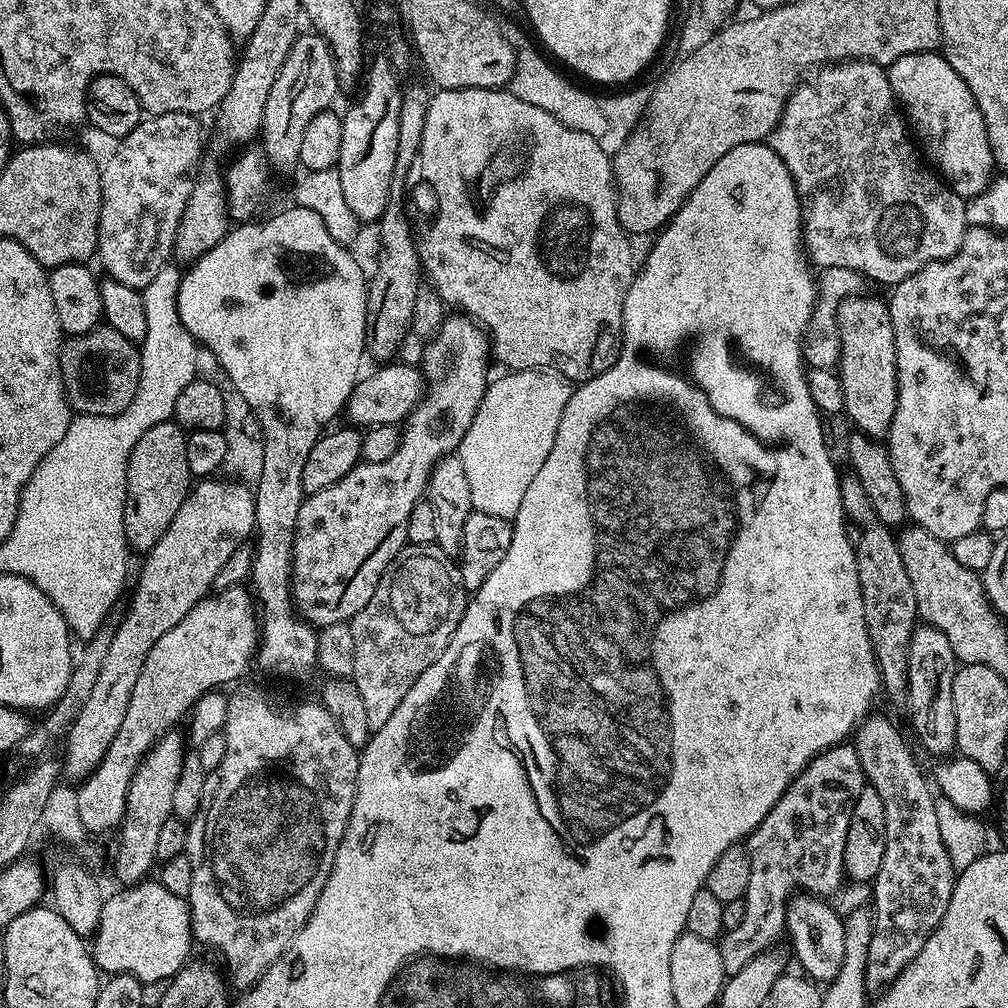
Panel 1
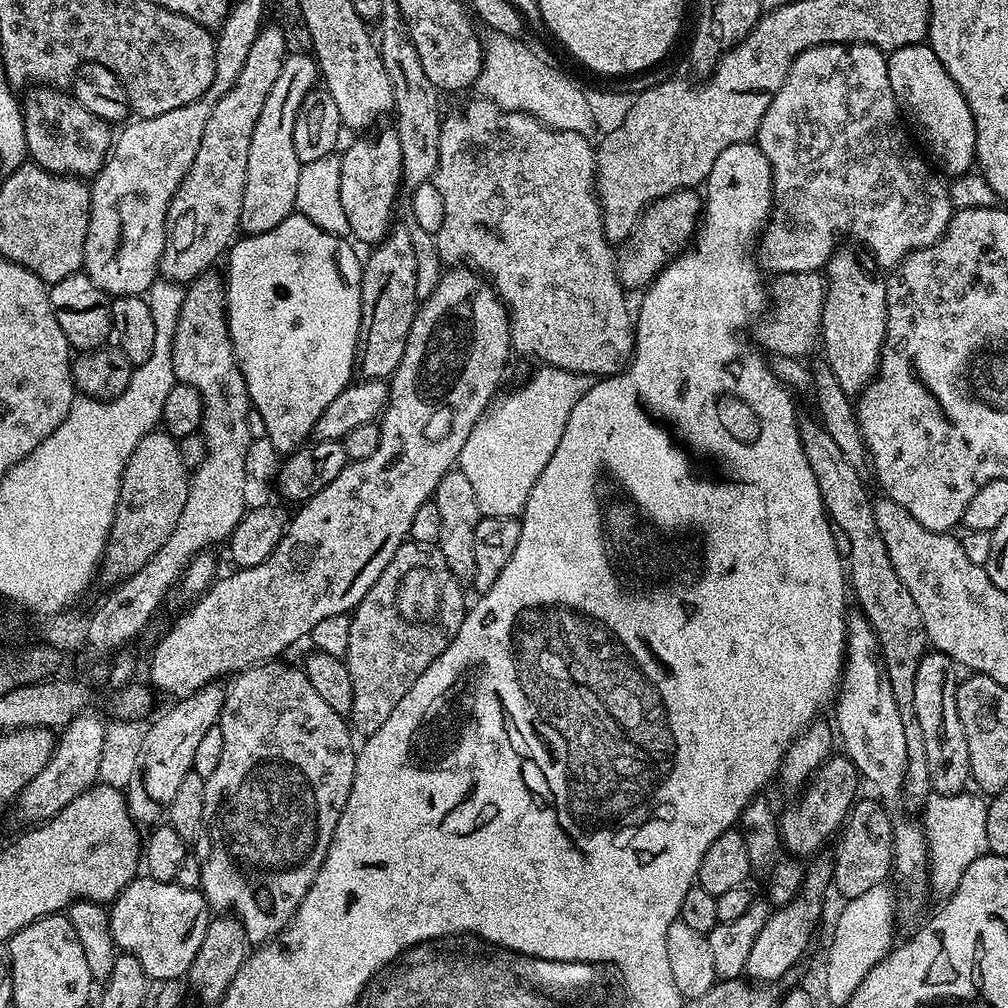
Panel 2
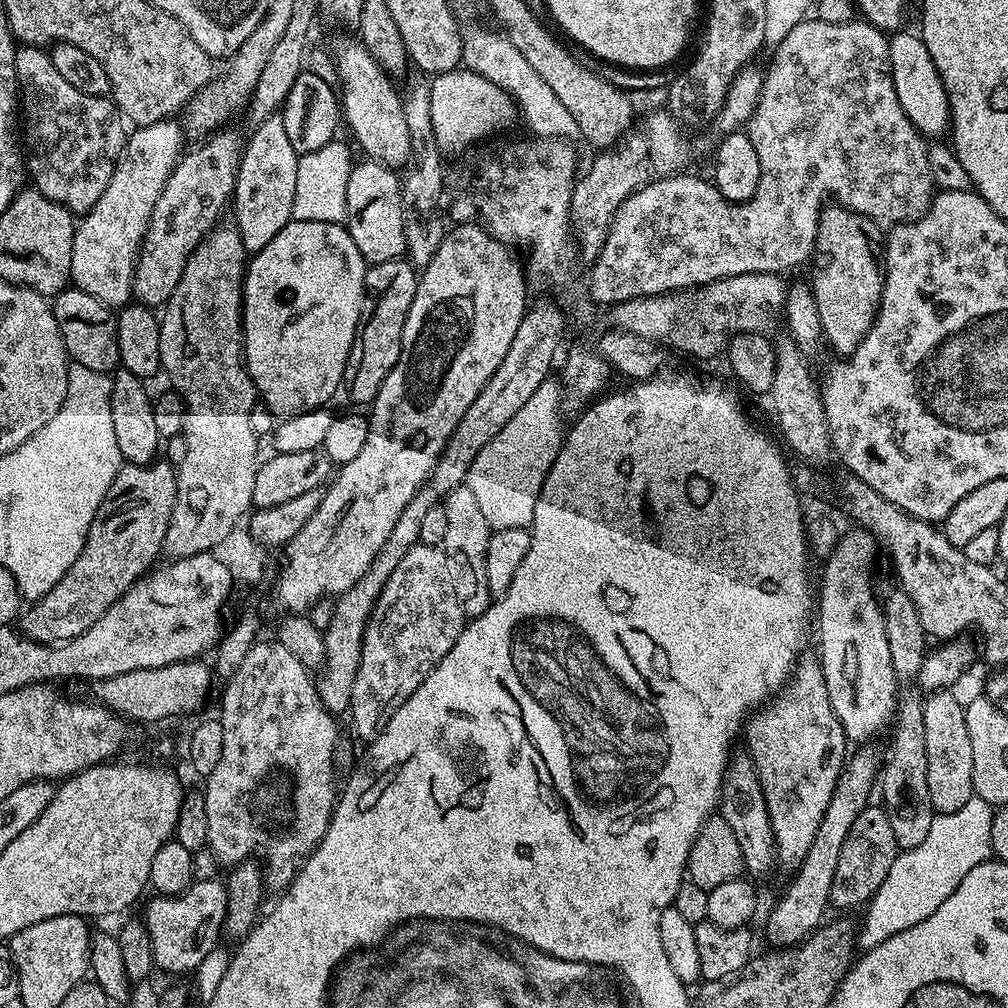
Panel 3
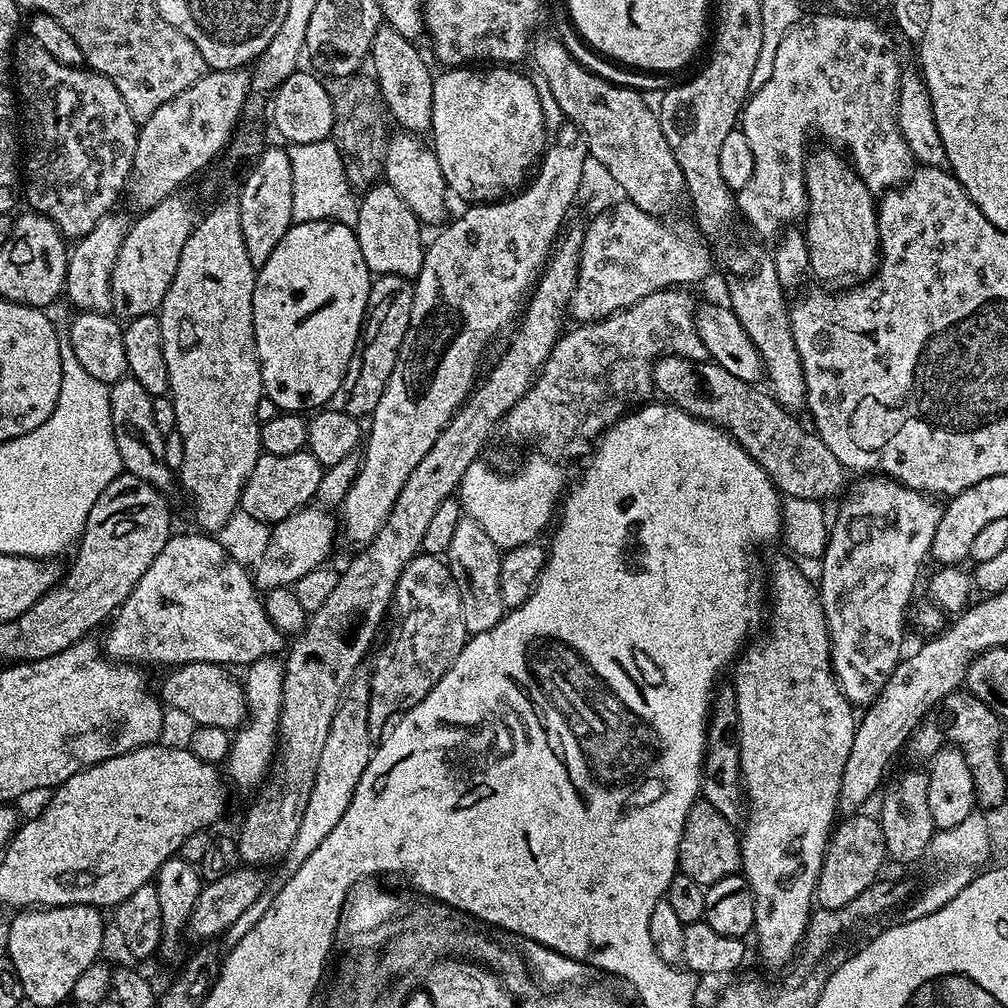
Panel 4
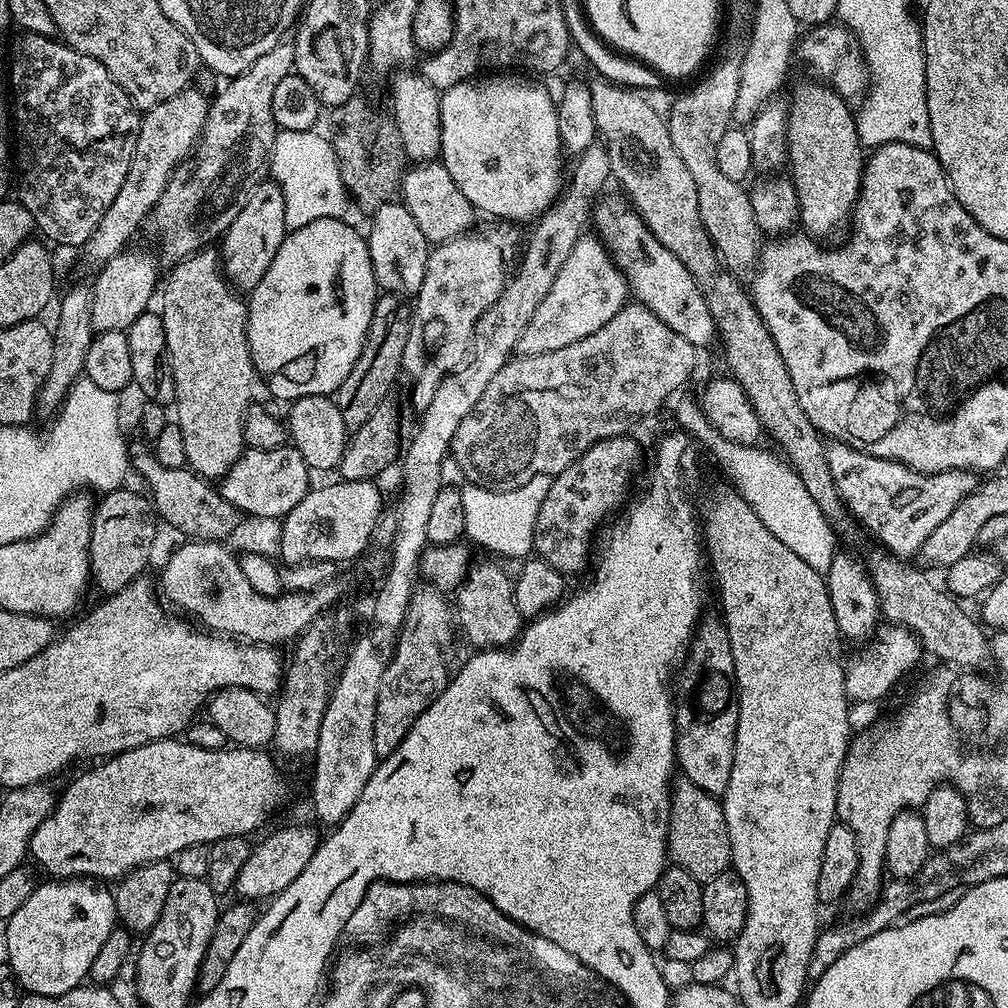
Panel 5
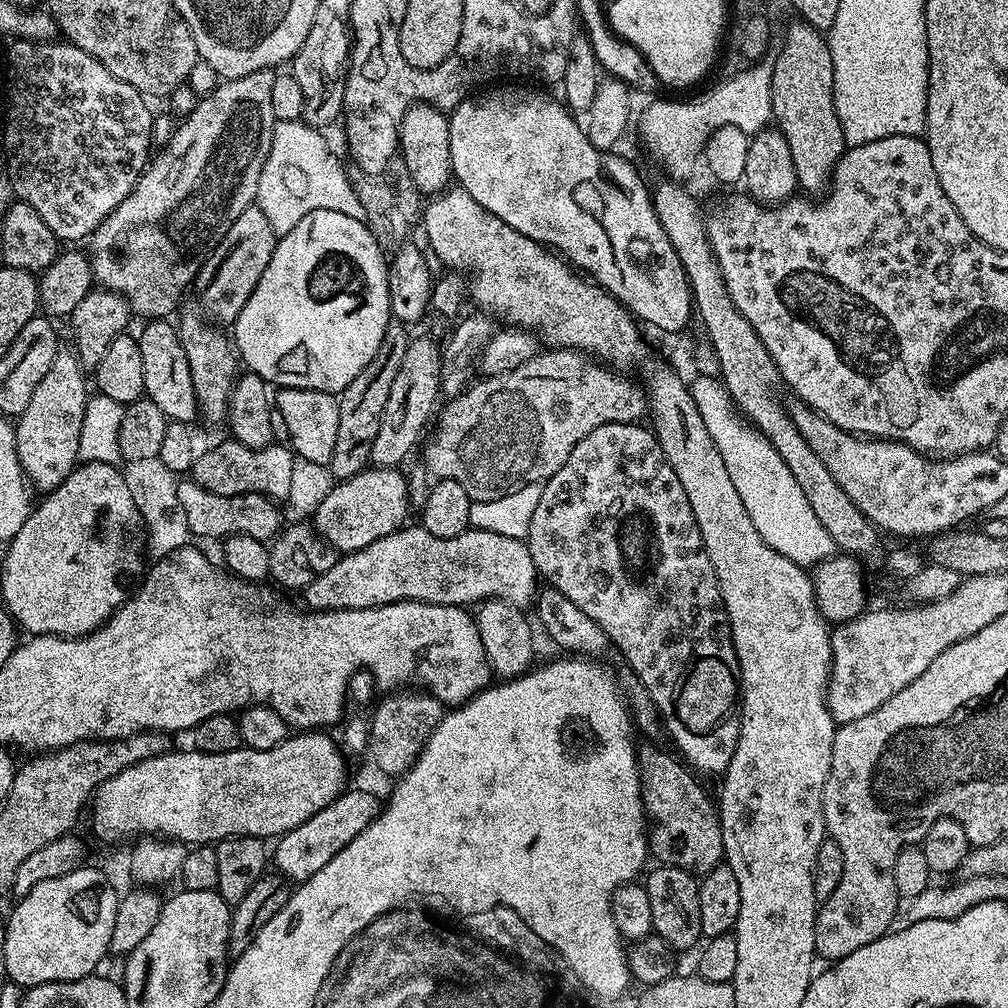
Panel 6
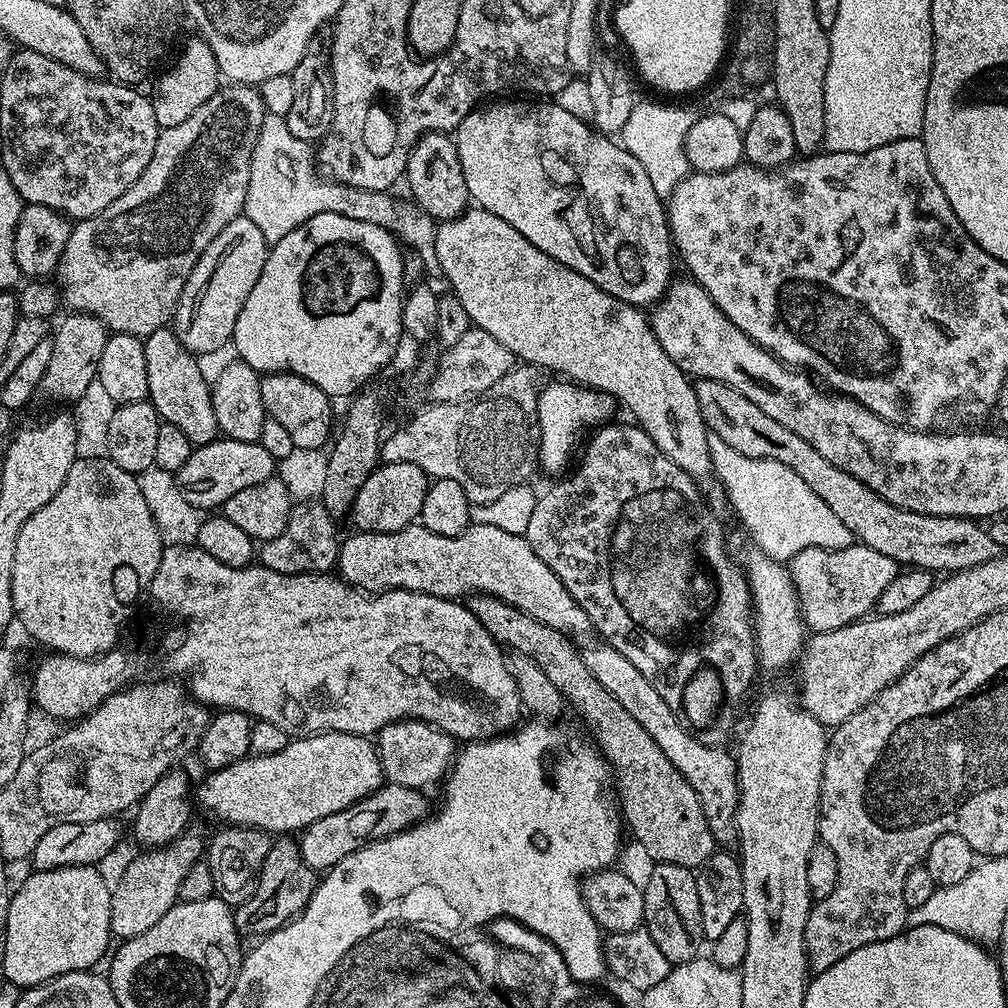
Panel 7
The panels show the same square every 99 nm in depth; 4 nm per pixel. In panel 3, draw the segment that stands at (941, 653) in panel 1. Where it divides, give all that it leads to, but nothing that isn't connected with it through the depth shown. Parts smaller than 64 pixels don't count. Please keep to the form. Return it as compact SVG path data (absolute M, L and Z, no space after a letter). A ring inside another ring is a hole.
M941 690L924 700L926 718L926 786L930 786L933 813L961 809L974 793L974 750L970 750L970 734L966 730L965 705L955 696L955 691Z

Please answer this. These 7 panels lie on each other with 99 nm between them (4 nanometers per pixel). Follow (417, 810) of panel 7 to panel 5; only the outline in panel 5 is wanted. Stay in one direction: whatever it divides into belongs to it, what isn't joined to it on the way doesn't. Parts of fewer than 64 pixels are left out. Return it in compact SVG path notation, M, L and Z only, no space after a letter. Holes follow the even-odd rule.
M292 824L289 828L280 828L277 832L270 833L257 848L255 845L249 851L246 866L242 866L236 879L235 895L240 895L237 897L248 902L264 899L267 901L277 896L282 890L286 890L286 886L290 886L290 882L294 882L294 878L298 878L298 874L302 874L302 870L306 870L320 846L321 839L321 833L316 833L304 824Z

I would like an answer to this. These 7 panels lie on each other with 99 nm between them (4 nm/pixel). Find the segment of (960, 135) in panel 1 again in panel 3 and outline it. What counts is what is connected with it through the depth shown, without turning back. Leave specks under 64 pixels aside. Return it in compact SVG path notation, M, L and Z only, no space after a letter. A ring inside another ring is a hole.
M897 30L891 33L888 49L890 50L890 66L894 78L894 94L898 94L898 102L902 102L902 110L906 110L906 118L916 127L916 131L925 138L940 138L950 128L948 99L942 86L942 78L934 66L934 58L930 58L930 50L926 50L926 42L915 31Z

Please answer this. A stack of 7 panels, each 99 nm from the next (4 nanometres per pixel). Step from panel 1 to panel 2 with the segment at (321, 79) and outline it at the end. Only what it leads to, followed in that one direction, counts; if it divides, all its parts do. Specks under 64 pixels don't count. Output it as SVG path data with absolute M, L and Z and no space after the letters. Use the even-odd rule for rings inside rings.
M293 51L284 57L282 74L278 74L278 82L270 86L266 106L262 106L262 114L258 114L258 126L254 126L254 138L250 138L250 158L246 158L246 190L242 194L240 228L249 236L274 230L278 222L293 215L301 165L298 154L294 154L294 118L298 118L302 98L306 98L317 84L316 61L307 51Z

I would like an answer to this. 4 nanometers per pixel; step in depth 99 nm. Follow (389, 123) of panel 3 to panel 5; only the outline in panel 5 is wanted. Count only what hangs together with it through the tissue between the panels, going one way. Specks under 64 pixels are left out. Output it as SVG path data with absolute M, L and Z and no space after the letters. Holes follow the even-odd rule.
M443 162L413 163L404 174L400 192L404 207L410 210L410 214L414 214L414 222L418 222L418 230L422 230L422 234L426 234L433 245L452 240L469 231L474 224L472 219L477 219L478 216L466 194L454 186L454 178L450 178Z

